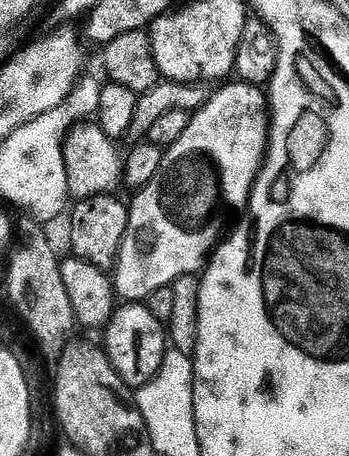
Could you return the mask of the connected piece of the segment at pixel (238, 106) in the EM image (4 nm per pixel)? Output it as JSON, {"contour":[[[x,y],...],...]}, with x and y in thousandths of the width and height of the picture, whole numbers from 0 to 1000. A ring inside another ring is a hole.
{"contour":[[[679,175],[662,178],[656,184],[628,186],[616,197],[625,200],[616,206],[605,204],[590,221],[582,224],[576,237],[553,243],[550,257],[536,265],[527,289],[516,298],[516,307],[484,314],[473,322],[464,357],[447,377],[447,386],[436,386],[436,395],[424,395],[424,404],[381,428],[384,443],[375,441],[370,445],[372,498],[350,529],[350,542],[338,555],[338,581],[321,601],[335,651],[358,658],[364,664],[404,664],[436,640],[447,640],[447,632],[496,627],[499,618],[530,601],[567,601],[593,581],[596,568],[610,559],[628,533],[639,529],[642,515],[662,493],[659,478],[673,476],[670,480],[679,480],[716,450],[716,423],[728,419],[728,399],[739,393],[739,379],[751,373],[751,360],[762,351],[762,331],[774,316],[768,215],[742,191],[713,189],[708,180],[685,180]]]}

